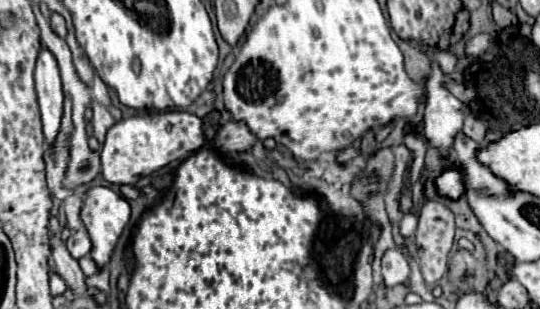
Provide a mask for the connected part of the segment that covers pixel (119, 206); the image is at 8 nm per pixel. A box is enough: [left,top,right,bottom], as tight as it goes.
[81,186,131,270]

